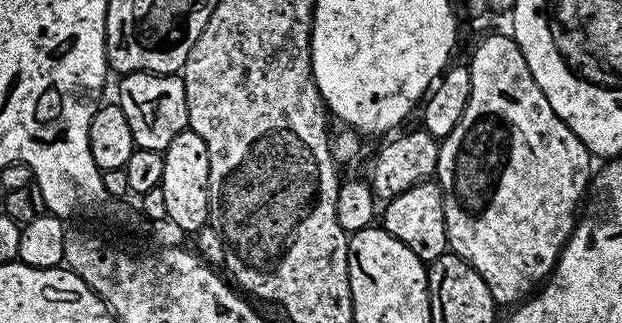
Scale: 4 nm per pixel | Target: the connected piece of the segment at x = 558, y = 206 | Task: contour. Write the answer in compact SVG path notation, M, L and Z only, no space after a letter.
M504 33L485 38L469 60L473 91L469 91L469 103L457 127L442 138L435 168L437 184L443 193L450 252L471 264L477 275L485 279L499 307L514 306L532 296L554 273L561 251L575 229L581 202L593 176L593 154L569 131L557 111L549 107L549 99L537 87L537 79L533 79L521 47L514 36Z

